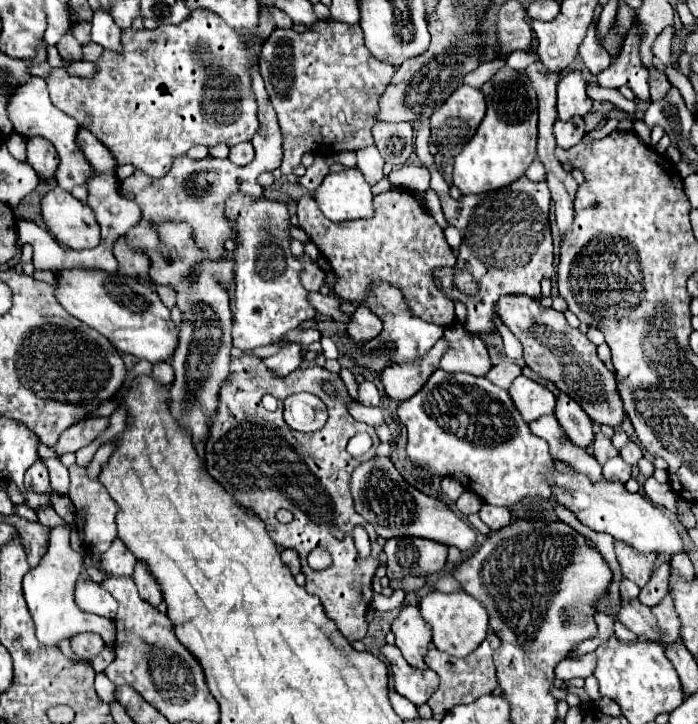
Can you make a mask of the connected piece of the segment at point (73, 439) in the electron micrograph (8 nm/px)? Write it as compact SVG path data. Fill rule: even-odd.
M91 418L63 430L55 444L57 456L63 456L67 452L77 452L79 448L91 444L107 426L109 426L109 418Z

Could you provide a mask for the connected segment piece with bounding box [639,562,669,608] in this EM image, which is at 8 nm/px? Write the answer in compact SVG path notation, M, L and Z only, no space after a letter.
M669 562L661 564L661 566L655 570L655 574L651 576L651 580L641 588L639 600L641 600L645 606L653 608L653 606L657 606L657 604L665 598L667 586L669 586L667 576L669 576Z

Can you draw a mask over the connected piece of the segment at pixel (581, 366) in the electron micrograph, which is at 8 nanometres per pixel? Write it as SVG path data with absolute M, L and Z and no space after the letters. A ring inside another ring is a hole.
M523 294L501 296L495 310L503 324L523 344L523 360L535 374L553 382L559 392L573 398L593 422L609 424L613 428L621 426L625 410L615 390L615 374L611 374L597 358L595 344L591 344L587 336L583 336L577 328L571 328L567 324L565 314L553 308L545 308L537 298L529 298Z

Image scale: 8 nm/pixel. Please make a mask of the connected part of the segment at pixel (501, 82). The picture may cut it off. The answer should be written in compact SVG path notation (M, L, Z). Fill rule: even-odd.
M503 66L481 92L487 100L487 114L465 150L453 160L453 184L461 194L479 194L503 188L525 174L535 158L537 144L537 94L523 70Z

